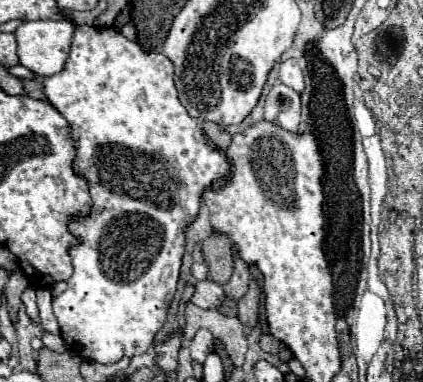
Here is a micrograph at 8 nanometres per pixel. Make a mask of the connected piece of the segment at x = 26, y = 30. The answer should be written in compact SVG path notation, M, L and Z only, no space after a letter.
M69 18L61 20L35 20L35 22L23 22L17 30L17 56L25 68L35 72L37 76L53 76L63 70L65 60L69 56L71 38L75 32L75 24Z

